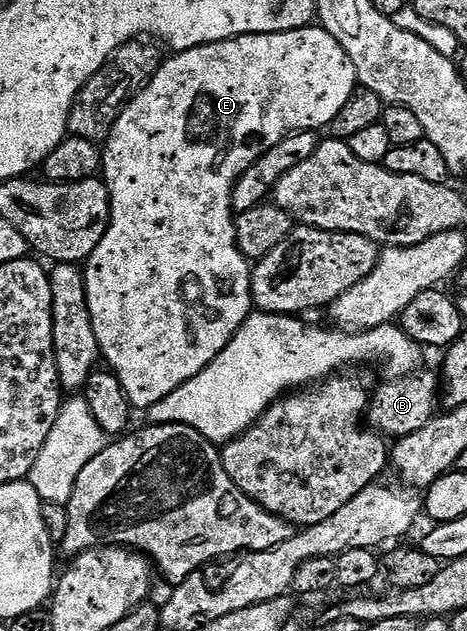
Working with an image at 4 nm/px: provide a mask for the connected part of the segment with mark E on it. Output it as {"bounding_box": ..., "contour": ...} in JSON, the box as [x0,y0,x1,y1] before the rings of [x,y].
{"bounding_box":[84,25,359,409],"contour":[[[311,25],[295,31],[241,35],[235,39],[206,43],[196,49],[171,54],[150,78],[149,83],[126,104],[102,151],[100,175],[110,194],[110,224],[104,237],[100,237],[100,245],[96,245],[96,249],[92,249],[92,253],[86,258],[84,274],[88,313],[92,317],[92,333],[96,333],[101,358],[110,362],[109,370],[119,379],[131,408],[149,409],[156,405],[156,401],[164,401],[168,393],[180,389],[180,385],[192,381],[196,373],[205,369],[229,345],[234,334],[242,328],[244,321],[252,313],[252,263],[238,247],[234,228],[236,216],[232,209],[232,189],[236,181],[240,181],[244,169],[252,169],[252,165],[256,165],[256,161],[260,161],[260,157],[264,157],[264,153],[268,153],[272,145],[280,145],[280,141],[298,131],[321,132],[329,128],[330,123],[348,105],[359,87],[356,65],[352,65],[340,41],[336,41],[336,37],[332,37],[332,33],[328,33],[321,25]]]}

